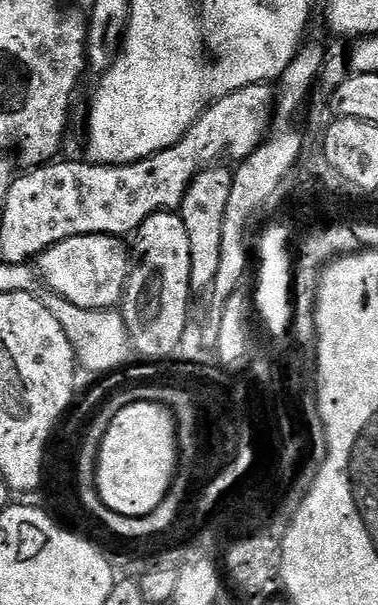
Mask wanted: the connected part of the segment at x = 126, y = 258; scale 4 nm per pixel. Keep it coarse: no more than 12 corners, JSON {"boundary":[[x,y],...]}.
{"boundary":[[72,236],[36,259],[45,289],[81,310],[114,310],[130,250]]}

